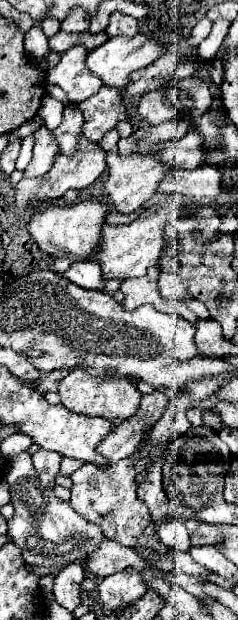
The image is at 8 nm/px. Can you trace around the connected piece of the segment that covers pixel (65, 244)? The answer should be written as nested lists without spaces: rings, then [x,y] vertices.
[[[79,202],[73,206],[49,206],[43,212],[37,212],[29,222],[29,234],[39,244],[39,248],[53,258],[73,256],[73,262],[91,260],[93,252],[99,248],[101,242],[101,228],[105,224],[107,206],[101,202]]]

